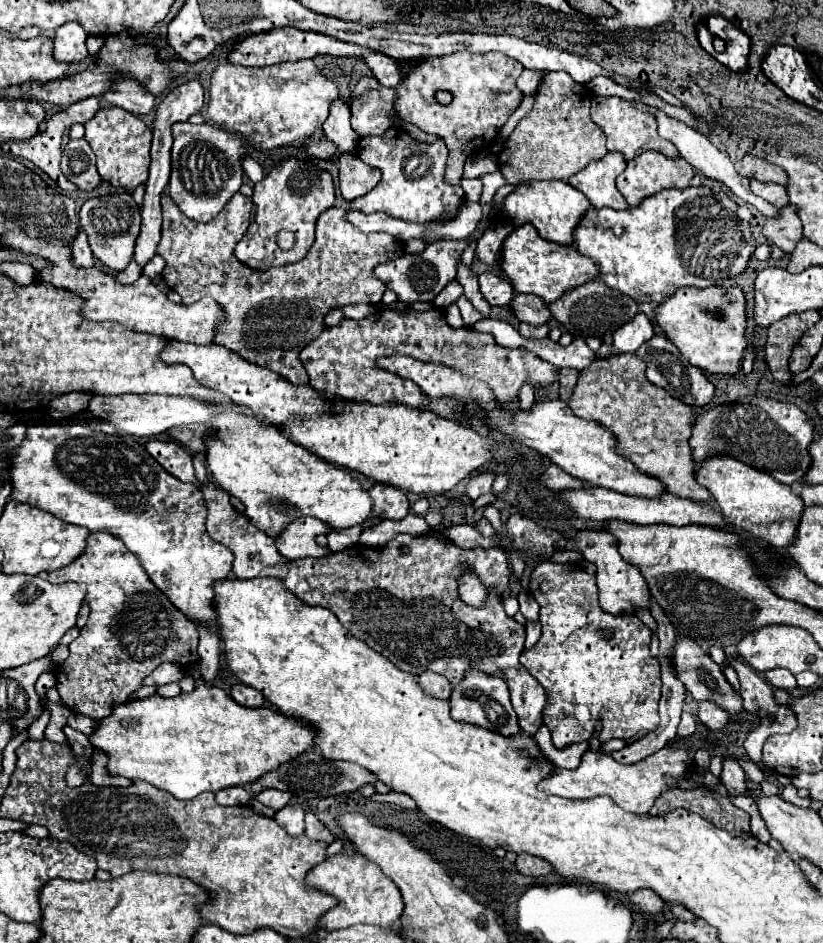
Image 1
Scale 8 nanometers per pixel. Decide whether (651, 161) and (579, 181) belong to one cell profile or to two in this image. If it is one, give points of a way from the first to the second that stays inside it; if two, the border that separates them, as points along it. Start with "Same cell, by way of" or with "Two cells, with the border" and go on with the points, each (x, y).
Two cells, with the border (626, 161), (625, 171), (616, 179), (616, 185), (619, 189), (619, 192), (621, 192), (621, 194), (623, 194), (623, 196), (625, 197), (628, 207)

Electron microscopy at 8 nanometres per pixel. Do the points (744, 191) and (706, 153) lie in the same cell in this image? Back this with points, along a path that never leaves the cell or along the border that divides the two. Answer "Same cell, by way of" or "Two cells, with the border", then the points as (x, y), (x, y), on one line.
Same cell, by way of (742, 191)

